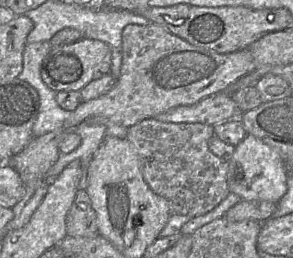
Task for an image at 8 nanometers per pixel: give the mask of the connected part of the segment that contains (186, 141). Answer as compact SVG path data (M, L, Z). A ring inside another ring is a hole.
M148 118L127 128L126 139L137 151L145 182L169 202L172 214L191 218L204 215L230 194L228 162L209 149L209 141L214 136L213 125L164 122L156 118Z

